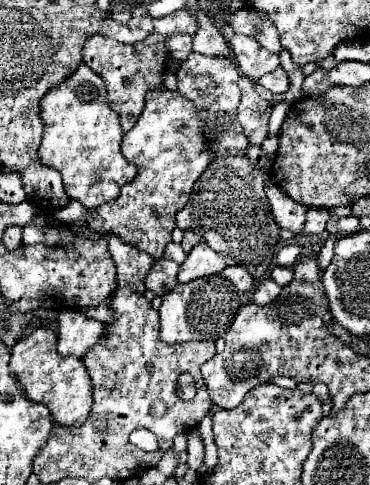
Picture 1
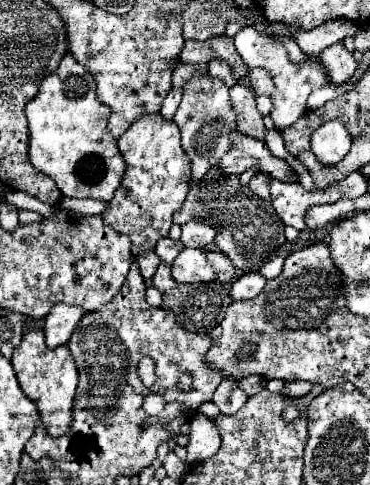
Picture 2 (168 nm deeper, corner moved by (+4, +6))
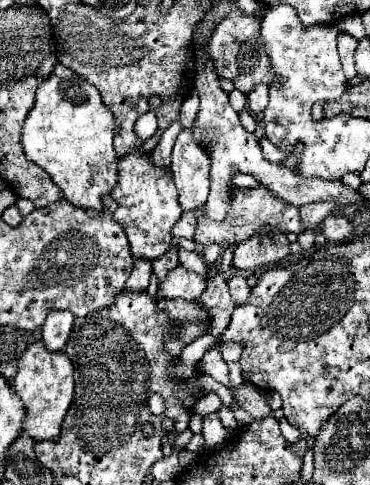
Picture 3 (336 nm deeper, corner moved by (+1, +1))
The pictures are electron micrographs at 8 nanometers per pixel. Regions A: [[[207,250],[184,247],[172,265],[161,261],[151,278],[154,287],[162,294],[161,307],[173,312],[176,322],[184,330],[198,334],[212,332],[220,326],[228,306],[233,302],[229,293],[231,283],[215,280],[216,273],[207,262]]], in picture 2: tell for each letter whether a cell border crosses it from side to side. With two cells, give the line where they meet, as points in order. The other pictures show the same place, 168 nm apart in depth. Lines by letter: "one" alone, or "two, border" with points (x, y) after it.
A: two, border (171, 265), (170, 276), (181, 284), (196, 284), (201, 281), (214, 280)

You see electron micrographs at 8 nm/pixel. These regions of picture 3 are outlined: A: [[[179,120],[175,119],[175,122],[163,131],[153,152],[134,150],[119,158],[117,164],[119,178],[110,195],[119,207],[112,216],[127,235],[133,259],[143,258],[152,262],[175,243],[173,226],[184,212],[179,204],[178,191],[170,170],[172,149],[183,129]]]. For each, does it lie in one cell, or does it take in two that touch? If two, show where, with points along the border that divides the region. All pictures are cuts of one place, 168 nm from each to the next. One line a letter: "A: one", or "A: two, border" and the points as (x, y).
A: two, border (151, 152), (152, 160), (157, 165), (169, 168)

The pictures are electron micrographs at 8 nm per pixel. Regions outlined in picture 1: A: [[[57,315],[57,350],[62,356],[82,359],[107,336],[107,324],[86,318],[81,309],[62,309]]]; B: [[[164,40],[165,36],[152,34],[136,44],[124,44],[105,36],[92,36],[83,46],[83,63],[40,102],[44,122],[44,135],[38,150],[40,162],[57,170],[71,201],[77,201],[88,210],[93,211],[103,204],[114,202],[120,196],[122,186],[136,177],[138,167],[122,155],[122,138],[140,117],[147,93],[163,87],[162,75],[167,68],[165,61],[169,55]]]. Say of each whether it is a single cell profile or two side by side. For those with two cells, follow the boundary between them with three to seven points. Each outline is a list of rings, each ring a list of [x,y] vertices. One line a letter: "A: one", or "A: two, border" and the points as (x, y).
A: one
B: two, border (82, 63), (103, 81), (107, 102), (118, 116), (124, 133)

